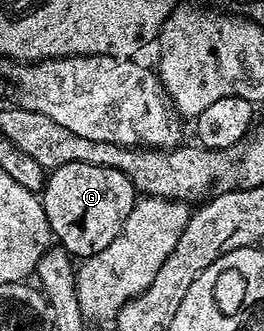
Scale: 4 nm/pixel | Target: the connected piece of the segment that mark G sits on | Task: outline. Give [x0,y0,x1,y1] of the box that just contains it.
[41,162,137,258]

